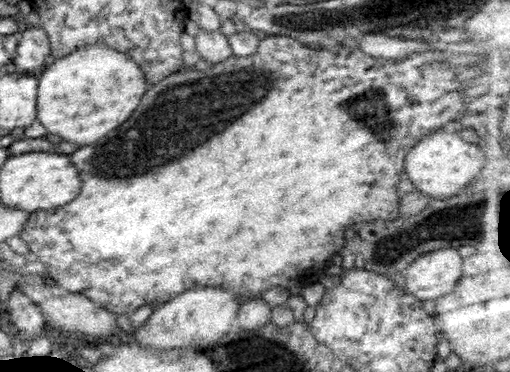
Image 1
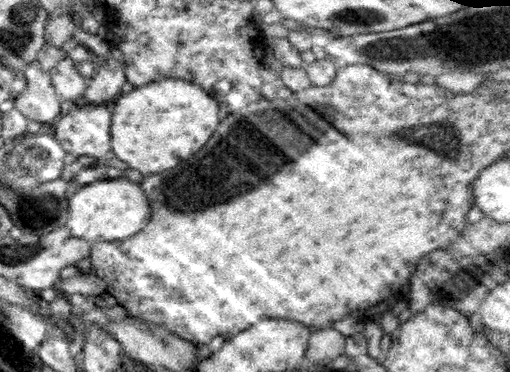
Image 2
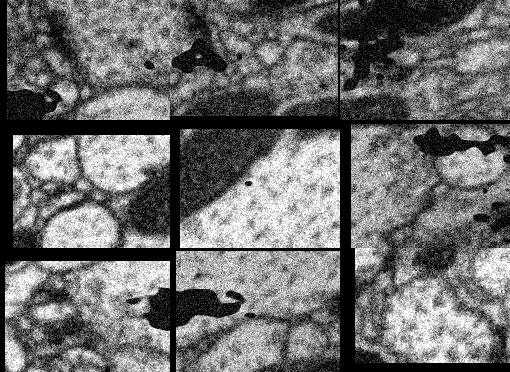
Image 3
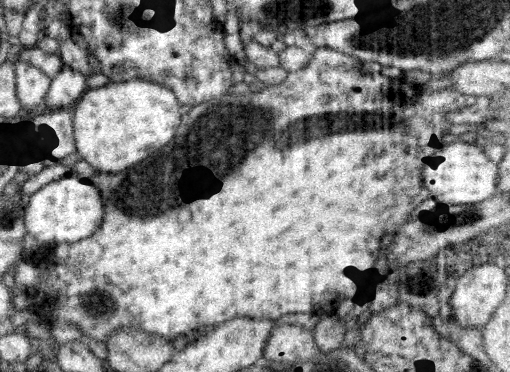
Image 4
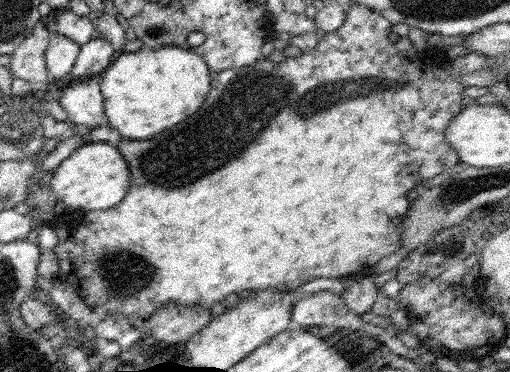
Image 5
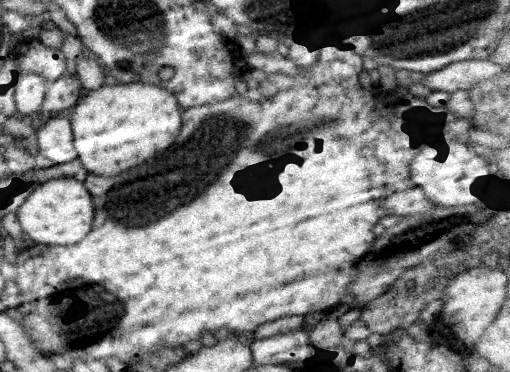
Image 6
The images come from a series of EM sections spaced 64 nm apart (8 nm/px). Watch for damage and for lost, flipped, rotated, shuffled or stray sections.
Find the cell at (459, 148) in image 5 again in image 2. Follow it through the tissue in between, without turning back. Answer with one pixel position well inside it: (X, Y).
(509, 190)

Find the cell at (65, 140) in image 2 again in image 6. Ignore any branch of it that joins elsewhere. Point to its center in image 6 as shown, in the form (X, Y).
(55, 141)

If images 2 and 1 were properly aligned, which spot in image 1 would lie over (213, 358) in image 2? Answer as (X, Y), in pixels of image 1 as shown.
(139, 330)

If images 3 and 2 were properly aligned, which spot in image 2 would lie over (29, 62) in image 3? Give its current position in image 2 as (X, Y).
(76, 49)

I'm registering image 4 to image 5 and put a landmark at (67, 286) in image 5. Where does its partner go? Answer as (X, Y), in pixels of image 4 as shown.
(35, 320)

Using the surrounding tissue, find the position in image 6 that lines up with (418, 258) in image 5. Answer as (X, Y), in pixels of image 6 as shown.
(386, 295)

